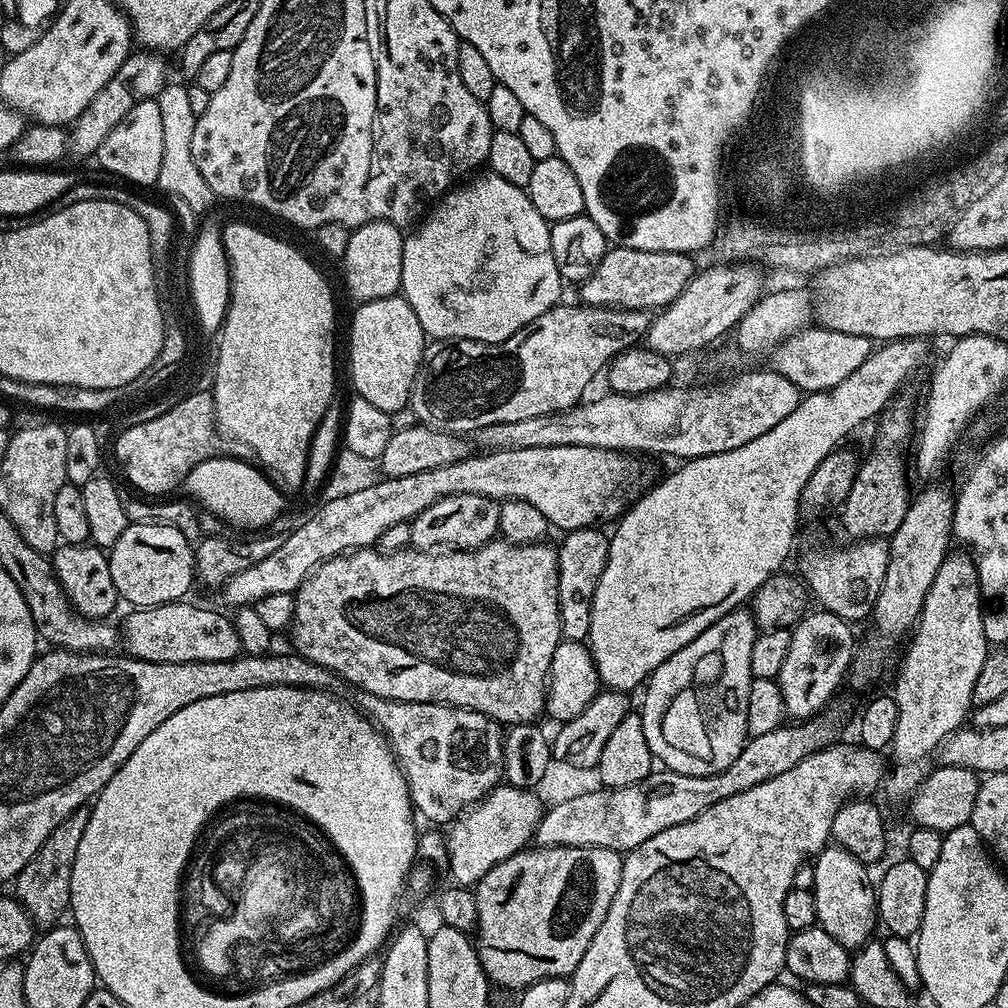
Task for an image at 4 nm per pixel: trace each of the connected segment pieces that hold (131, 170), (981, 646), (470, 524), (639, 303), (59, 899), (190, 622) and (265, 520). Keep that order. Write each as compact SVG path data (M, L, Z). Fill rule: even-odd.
M155 98L138 102L106 134L102 146L96 151L95 159L100 160L100 164L108 172L113 172L116 176L121 176L129 185L132 184L151 184L155 185L159 178L159 171L162 165L163 156L163 136L161 111L158 108L158 102ZM132 183L132 184L131 184Z
M949 551L942 566L938 566L938 574L934 574L934 582L930 582L926 602L920 611L920 619L916 621L915 629L907 641L908 649L904 652L904 661L901 662L900 673L896 676L894 695L898 706L898 726L894 730L890 745L892 764L890 760L890 767L882 781L882 792L892 800L907 801L912 797L933 767L934 760L928 755L931 752L933 755L952 733L965 727L974 708L974 682L978 682L978 673L990 651L984 629L984 601L980 598L980 579L976 562L967 551L956 551Z
M454 494L434 502L410 522L411 547L417 550L471 550L497 539L501 501L482 494Z
M609 247L608 253L598 262L594 274L579 285L579 299L596 308L629 308L639 312L663 310L686 290L698 269L691 255L684 252L651 252Z
M87 807L74 810L70 818L62 818L54 830L50 830L50 838L42 842L42 846L26 862L26 866L14 878L16 884L15 899L20 901L23 908L32 917L33 925L52 926L57 923L60 915L69 911L72 899L70 898L70 874L74 866L74 854L78 854L78 842L82 842L82 834L86 831L89 809Z
M189 602L159 604L157 608L129 611L122 624L122 648L133 660L181 664L182 662L226 662L241 655L240 636L233 621L212 608L195 608Z
M212 457L196 464L187 476L184 488L193 501L198 500L218 517L252 528L248 530L260 530L269 527L269 523L281 514L286 498L259 467L254 467L249 461L237 457Z

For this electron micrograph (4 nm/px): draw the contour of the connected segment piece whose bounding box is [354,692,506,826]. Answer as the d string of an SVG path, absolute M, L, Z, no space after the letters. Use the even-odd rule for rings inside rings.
M360 692L357 697L356 707L384 733L400 763L413 809L433 820L433 825L447 825L501 783L506 732L497 720L450 704L382 700L369 692Z

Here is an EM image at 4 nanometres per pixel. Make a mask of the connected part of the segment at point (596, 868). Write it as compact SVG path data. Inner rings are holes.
M529 846L491 868L474 886L474 943L489 981L504 988L523 990L546 978L571 977L578 962L582 962L582 954L586 954L586 946L590 946L594 934L598 934L610 902L614 902L614 894L618 894L623 865L621 853L609 848Z

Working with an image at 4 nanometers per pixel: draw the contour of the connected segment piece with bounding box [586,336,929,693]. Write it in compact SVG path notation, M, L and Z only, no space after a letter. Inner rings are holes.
M912 336L908 340L890 340L873 347L870 358L866 358L866 362L862 362L862 366L858 366L858 370L854 370L854 374L850 374L850 378L842 378L842 382L838 382L838 386L834 386L830 390L807 393L801 399L797 409L791 411L782 422L771 427L766 434L751 439L744 446L728 450L725 453L710 454L681 463L679 465L681 468L677 472L670 473L661 484L660 481L653 483L651 489L645 491L644 495L615 521L614 527L616 529L611 529L608 538L606 570L602 570L602 578L598 578L598 586L594 590L594 602L590 606L590 630L586 641L588 650L592 654L594 666L600 675L601 685L605 689L627 693L631 693L632 688L638 687L637 689L639 689L651 676L652 671L658 666L662 666L662 662L666 662L666 658L670 658L678 650L682 650L682 646L694 642L694 638L698 638L698 634L702 634L702 630L706 630L726 614L747 605L755 597L756 591L770 577L777 575L783 569L780 567L787 562L788 555L792 552L792 543L796 540L796 520L801 519L800 495L802 494L802 486L806 486L806 482L810 482L810 474L814 474L814 470L818 470L818 462L822 462L822 458L826 458L826 454L841 447L847 441L844 439L859 424L864 424L867 420L875 421L881 412L893 403L894 397L900 392L898 391L899 388L907 382L908 375L918 371L923 366L924 359L928 356L928 344L929 341L925 337Z

